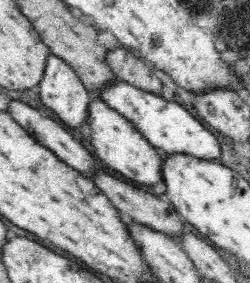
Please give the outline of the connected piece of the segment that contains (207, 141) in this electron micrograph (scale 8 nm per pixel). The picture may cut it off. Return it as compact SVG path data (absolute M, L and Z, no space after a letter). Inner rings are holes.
M122 79L106 83L100 92L100 99L126 117L144 138L160 151L163 158L172 153L184 153L220 162L221 148L218 139L208 131L202 120L182 103L168 102L163 96L145 92Z

